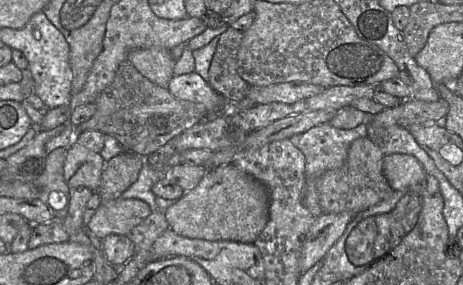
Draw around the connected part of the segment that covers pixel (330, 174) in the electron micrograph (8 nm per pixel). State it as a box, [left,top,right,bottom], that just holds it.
[316,136,394,214]

